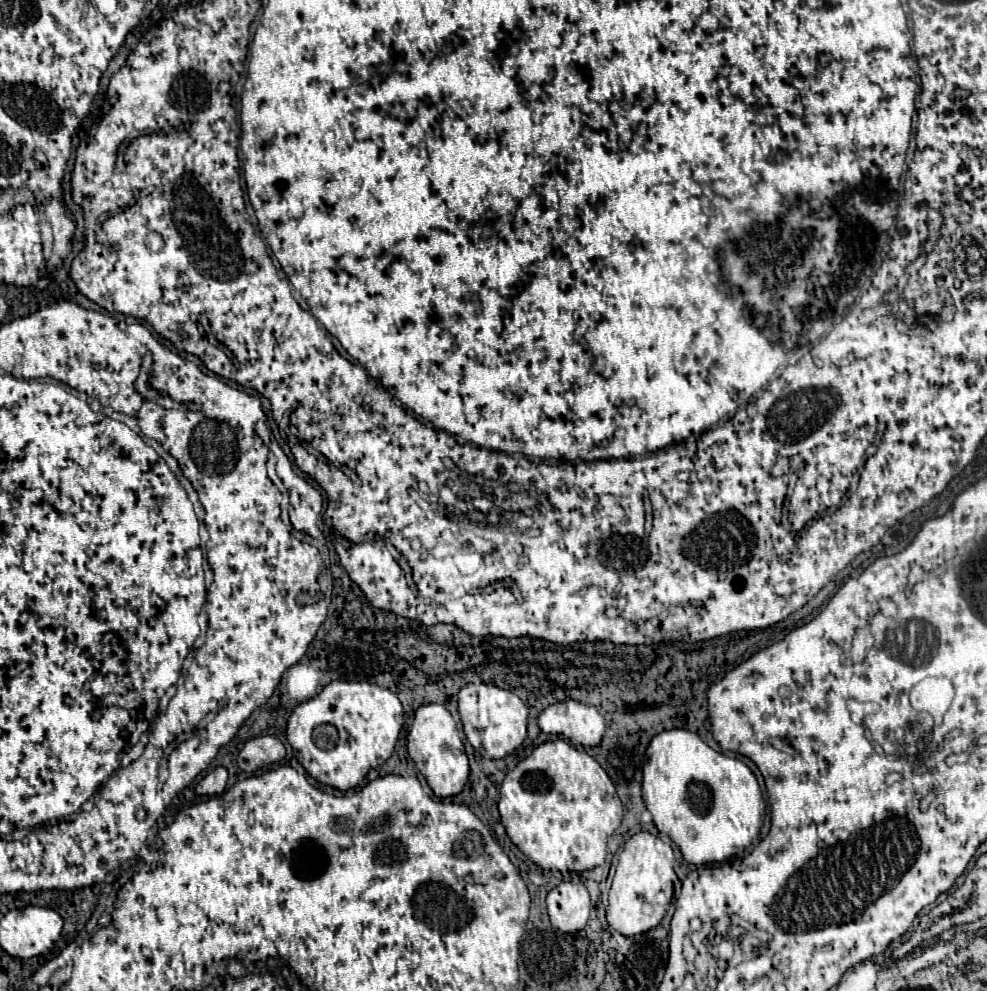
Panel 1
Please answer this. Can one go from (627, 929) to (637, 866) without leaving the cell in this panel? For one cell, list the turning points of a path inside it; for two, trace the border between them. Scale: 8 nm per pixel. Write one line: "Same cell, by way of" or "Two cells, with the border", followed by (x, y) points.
Same cell, by way of (626, 920)

